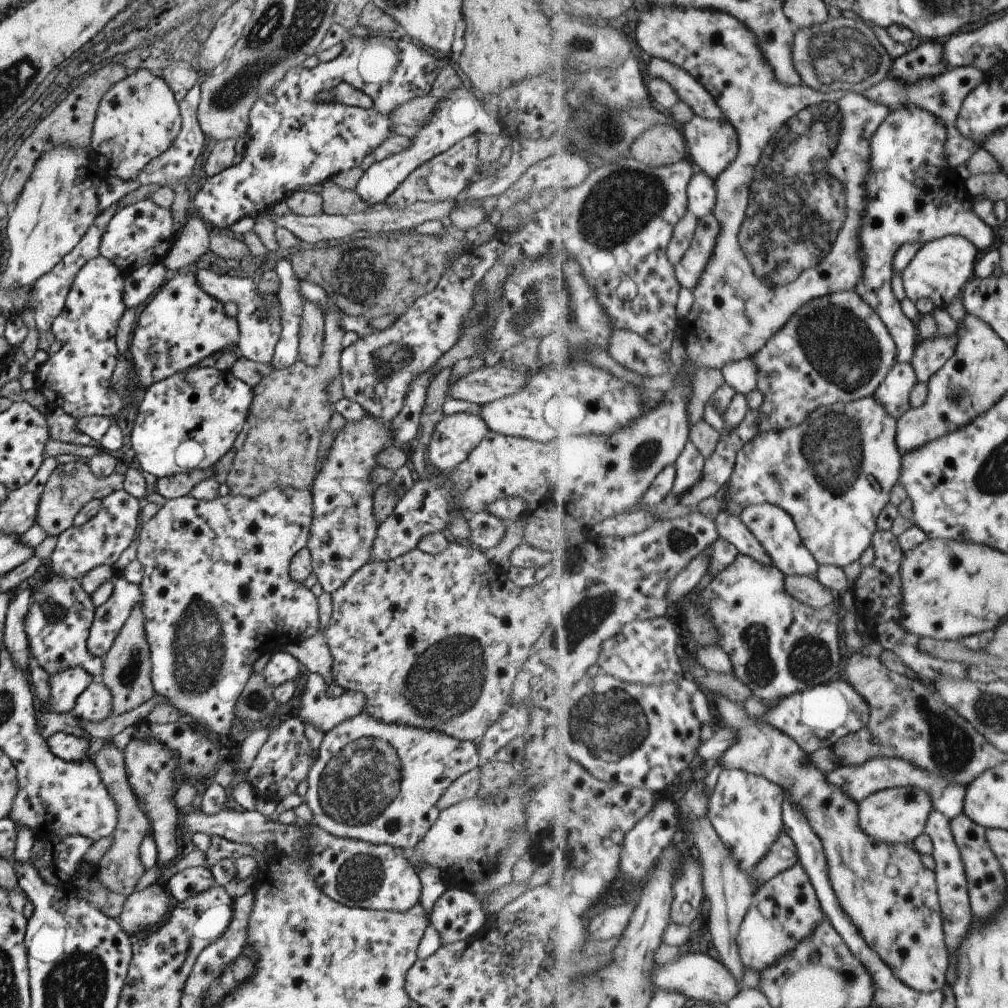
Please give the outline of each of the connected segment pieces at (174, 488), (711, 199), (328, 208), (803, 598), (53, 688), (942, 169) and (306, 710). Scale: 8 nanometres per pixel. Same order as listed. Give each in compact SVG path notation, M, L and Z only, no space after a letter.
M212 466L206 469L159 477L155 481L155 490L166 499L174 499L187 495L197 483L211 478L214 478L212 477Z
M701 170L695 173L688 189L689 211L695 213L699 219L705 217L713 212L717 197L716 178Z
M331 179L321 184L322 212L326 215L351 215L370 211L355 191L339 188Z
M786 575L786 589L793 598L818 609L825 609L836 603L831 589L826 588L815 576Z
M71 667L51 675L48 679L50 697L48 705L43 704L41 709L59 714L70 713L75 699L95 680L79 667Z
M903 105L892 109L872 140L872 169L867 179L870 203L863 219L860 232L862 245L866 254L864 260L864 279L857 285L857 291L879 313L886 323L895 342L898 343L898 362L911 363L918 346L919 333L916 320L907 318L901 308L901 301L891 288L894 258L903 245L912 242L928 243L949 235L961 235L968 238L979 250L989 250L995 240L994 227L989 226L983 218L973 213L972 197L966 192L966 183L958 177L956 170L949 168L946 159L947 126L938 115L926 108L915 105Z
M303 674L300 685L299 707L294 713L303 723L307 722L323 733L364 710L363 693L347 689L338 697L328 697L326 682L320 674Z

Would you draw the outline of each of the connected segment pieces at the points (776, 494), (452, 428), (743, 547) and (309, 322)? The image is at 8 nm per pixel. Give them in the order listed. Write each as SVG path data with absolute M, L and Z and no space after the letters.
M875 396L865 397L864 399L851 401L850 403L835 403L833 405L820 406L809 415L809 418L802 425L796 427L788 428L784 431L760 432L739 453L732 479L727 484L722 496L725 499L731 498L735 502L740 503L743 508L749 505L762 505L765 503L782 507L794 518L799 532L802 534L803 542L806 543L806 547L818 559L819 564L831 564L845 568L847 565L858 561L863 556L863 552L869 546L872 546L874 534L878 531L877 521L879 515L890 504L891 490L893 490L893 486L900 482L902 468L902 454L898 449L898 420L887 414L886 408Z
M477 413L443 416L425 448L428 469L449 473L468 457L487 431L487 425Z
M721 509L715 519L719 534L729 543L733 543L741 553L752 556L757 562L773 565L761 540L746 525L741 514L736 516Z
M303 303L298 324L298 354L308 367L317 367L322 353L324 312L315 304Z

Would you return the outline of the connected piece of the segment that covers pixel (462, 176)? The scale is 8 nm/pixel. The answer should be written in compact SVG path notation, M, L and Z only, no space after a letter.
M473 134L459 140L448 150L426 160L421 166L415 168L411 174L408 174L403 182L400 182L397 188L386 197L385 203L388 208L401 210L417 201L438 203L444 200L455 200L455 196L480 173L478 158L476 157L477 146L477 137L476 134Z

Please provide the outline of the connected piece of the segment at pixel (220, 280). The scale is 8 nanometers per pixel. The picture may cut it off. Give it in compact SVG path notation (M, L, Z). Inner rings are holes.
M197 269L193 272L198 287L211 298L220 303L234 302L238 312L235 320L238 326L238 339L235 350L238 356L256 363L269 363L274 353L275 345L279 340L282 329L280 322L266 312L265 294L256 294L255 285L257 281L250 278L231 277L231 275L215 274L208 269Z

